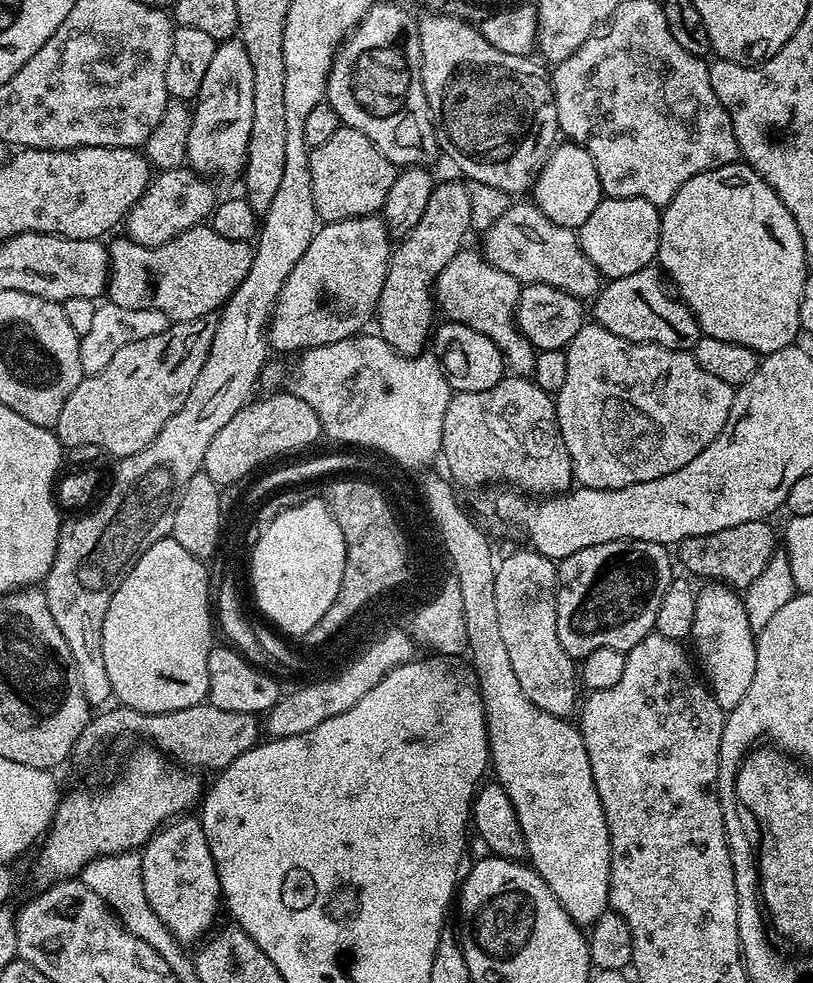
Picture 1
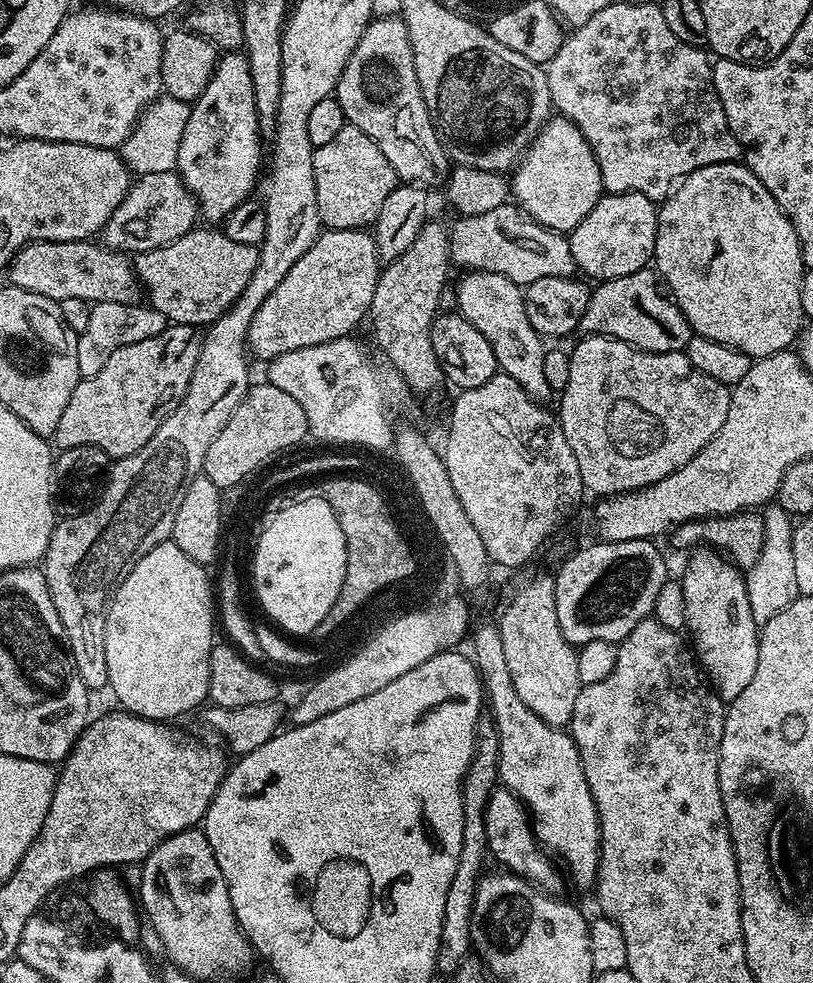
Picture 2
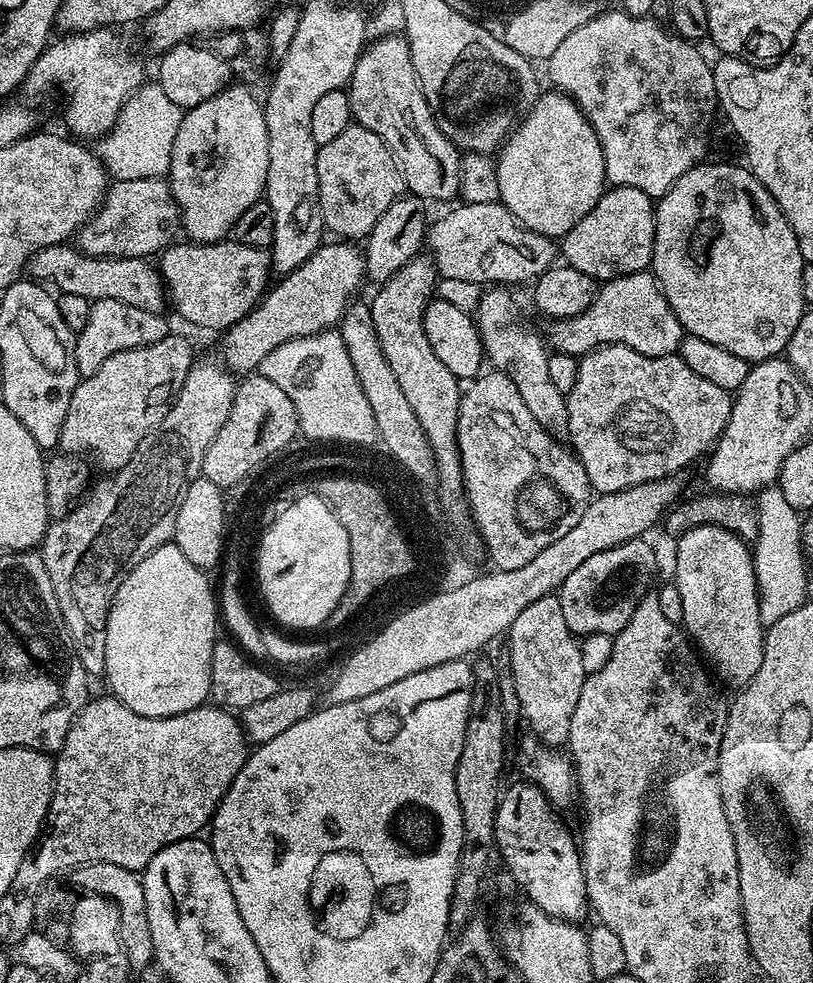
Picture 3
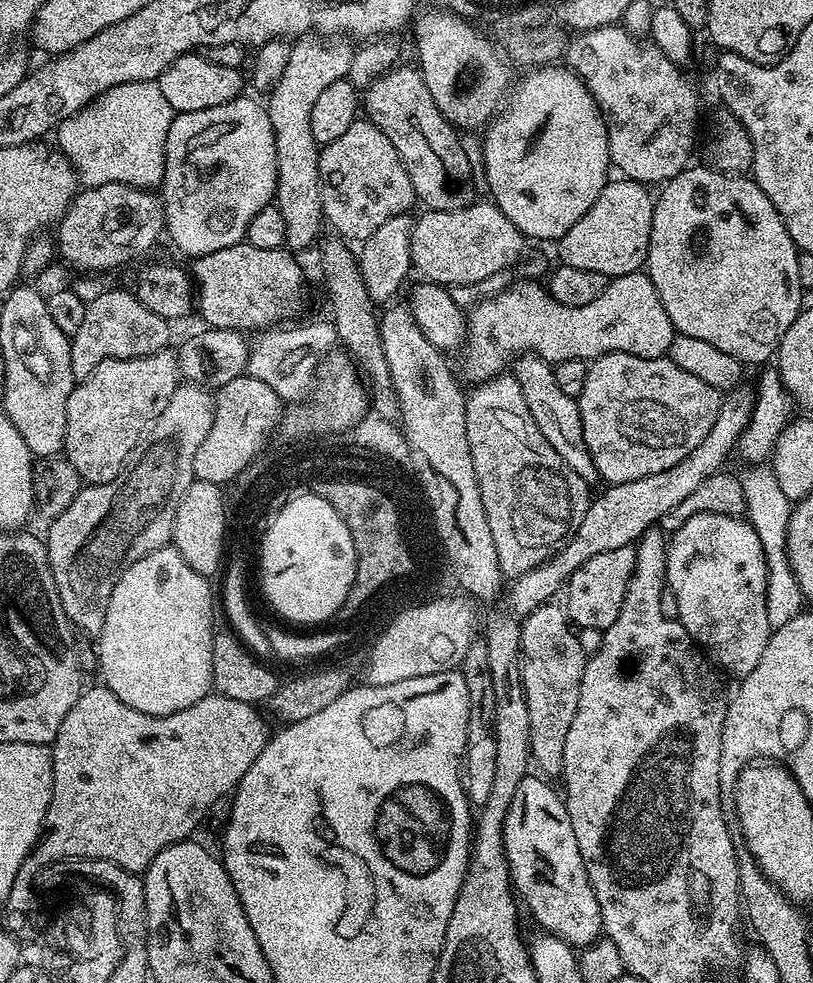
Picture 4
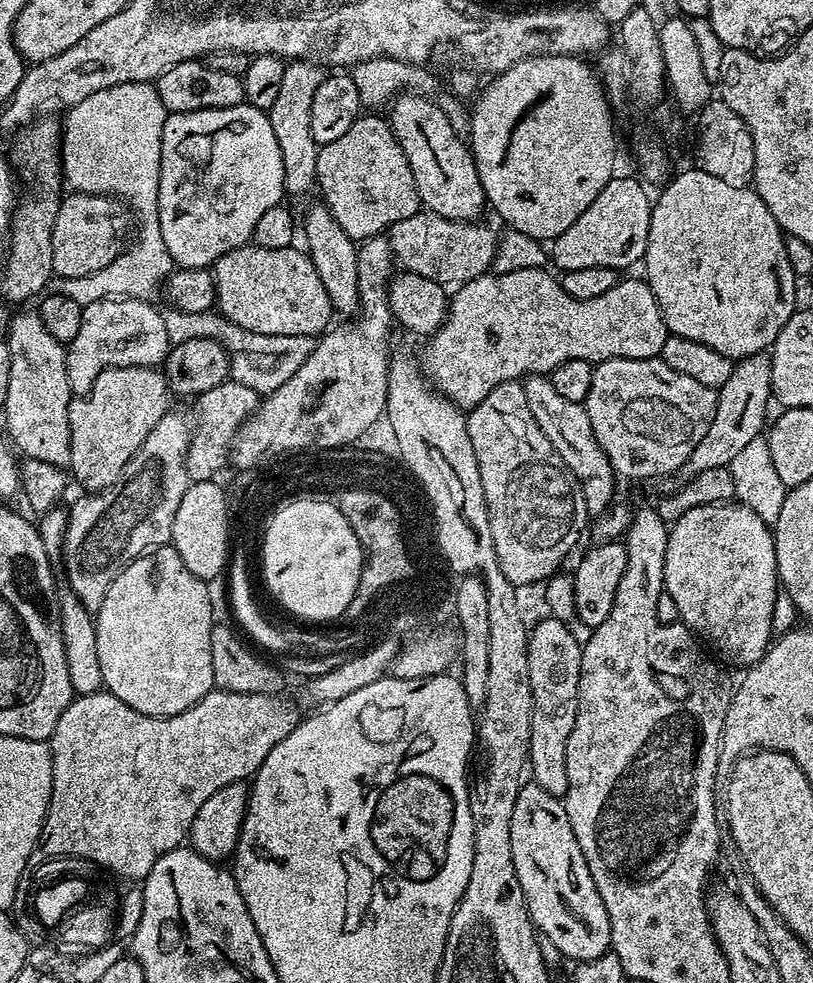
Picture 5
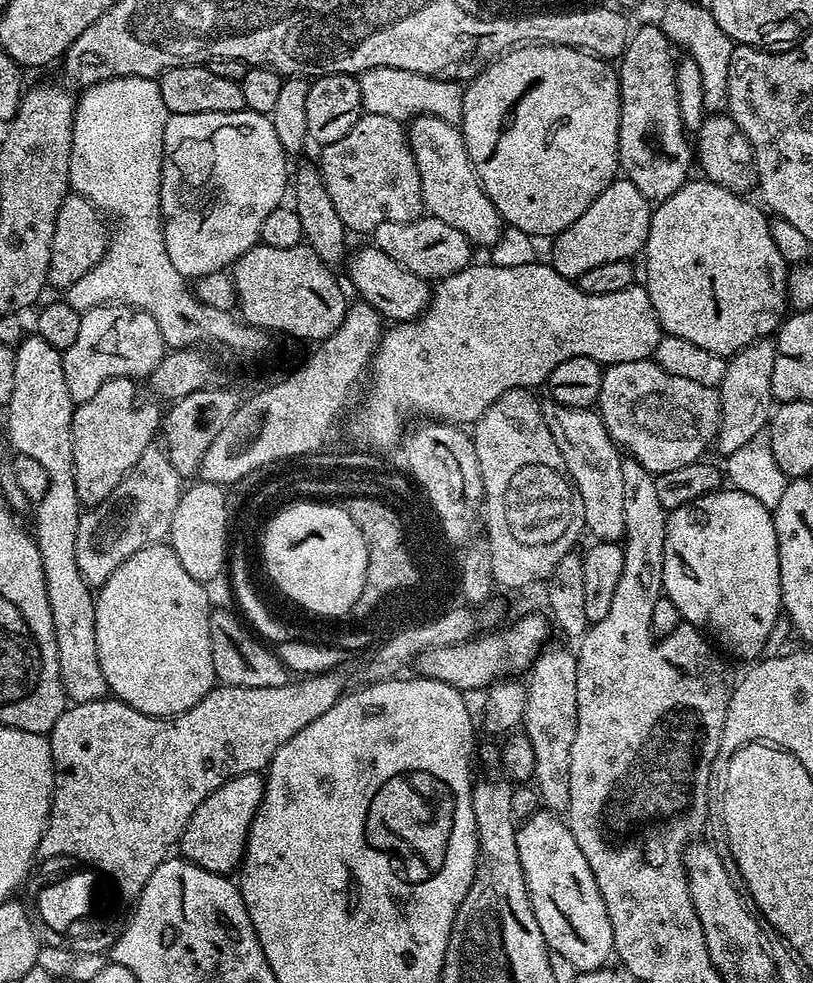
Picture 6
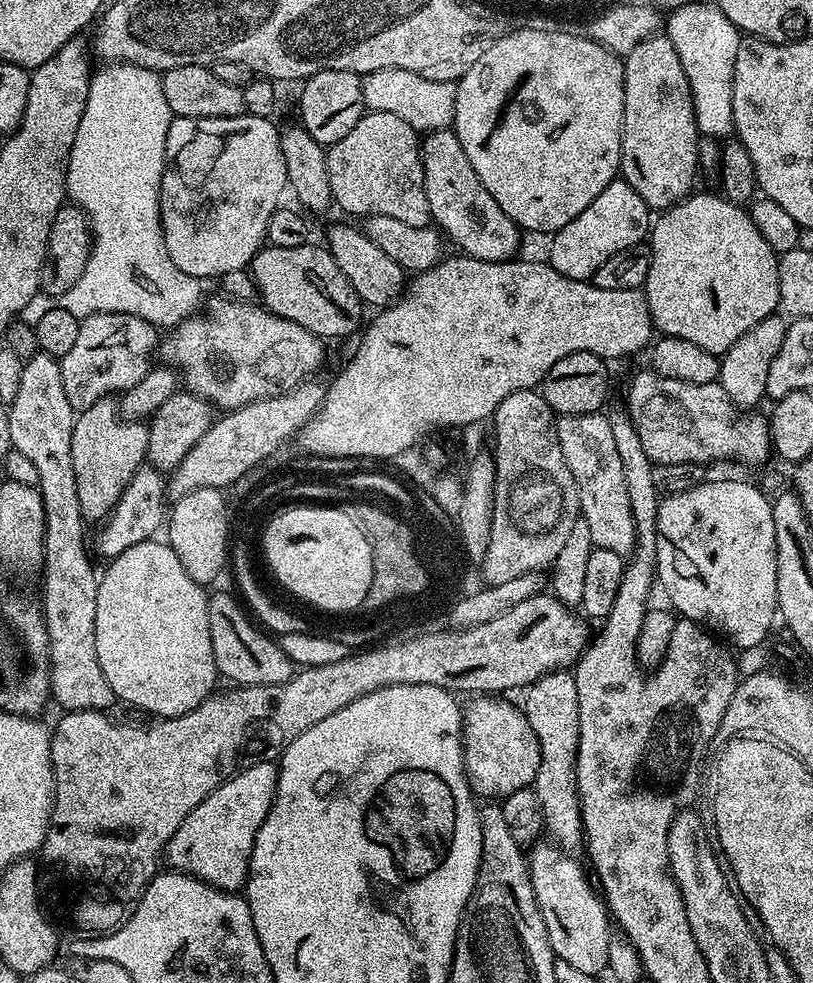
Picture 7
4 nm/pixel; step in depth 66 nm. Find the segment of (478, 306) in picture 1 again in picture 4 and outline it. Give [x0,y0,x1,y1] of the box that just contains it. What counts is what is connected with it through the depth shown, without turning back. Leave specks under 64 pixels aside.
[514,354,598,486]

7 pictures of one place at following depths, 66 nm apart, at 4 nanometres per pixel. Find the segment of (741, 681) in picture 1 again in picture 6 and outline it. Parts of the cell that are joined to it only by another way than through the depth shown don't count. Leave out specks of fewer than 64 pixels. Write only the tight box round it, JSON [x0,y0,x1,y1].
[662,486,782,662]

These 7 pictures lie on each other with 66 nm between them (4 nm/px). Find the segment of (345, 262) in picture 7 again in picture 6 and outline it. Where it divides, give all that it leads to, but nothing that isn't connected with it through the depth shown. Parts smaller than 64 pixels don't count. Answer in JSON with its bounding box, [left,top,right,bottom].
[346,246,433,322]

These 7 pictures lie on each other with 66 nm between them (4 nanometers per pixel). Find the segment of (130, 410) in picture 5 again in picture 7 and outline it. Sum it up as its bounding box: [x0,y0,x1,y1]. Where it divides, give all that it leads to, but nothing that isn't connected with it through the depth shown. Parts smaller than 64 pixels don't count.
[70,398,148,522]

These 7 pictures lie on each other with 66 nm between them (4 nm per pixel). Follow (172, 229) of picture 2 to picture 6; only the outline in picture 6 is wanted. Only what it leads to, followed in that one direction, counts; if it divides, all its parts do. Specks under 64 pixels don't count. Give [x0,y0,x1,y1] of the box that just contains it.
[48,194,110,290]

